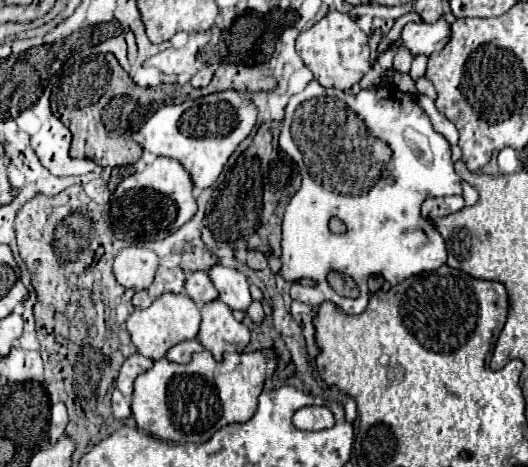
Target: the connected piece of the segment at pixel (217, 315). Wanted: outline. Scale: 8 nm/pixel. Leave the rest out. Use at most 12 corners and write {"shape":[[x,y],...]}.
{"shape":[[216,299],[202,307],[198,341],[220,361],[244,351],[246,325]]}

